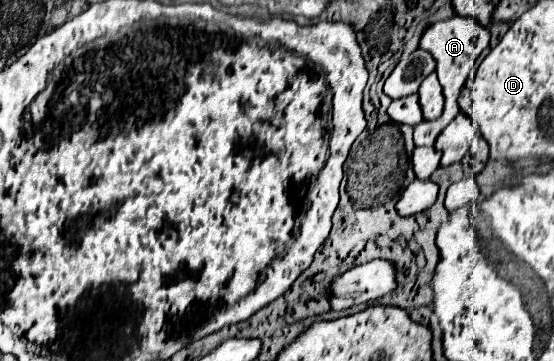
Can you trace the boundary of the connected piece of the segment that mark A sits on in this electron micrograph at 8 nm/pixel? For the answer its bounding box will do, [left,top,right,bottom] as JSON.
[415,16,489,146]

